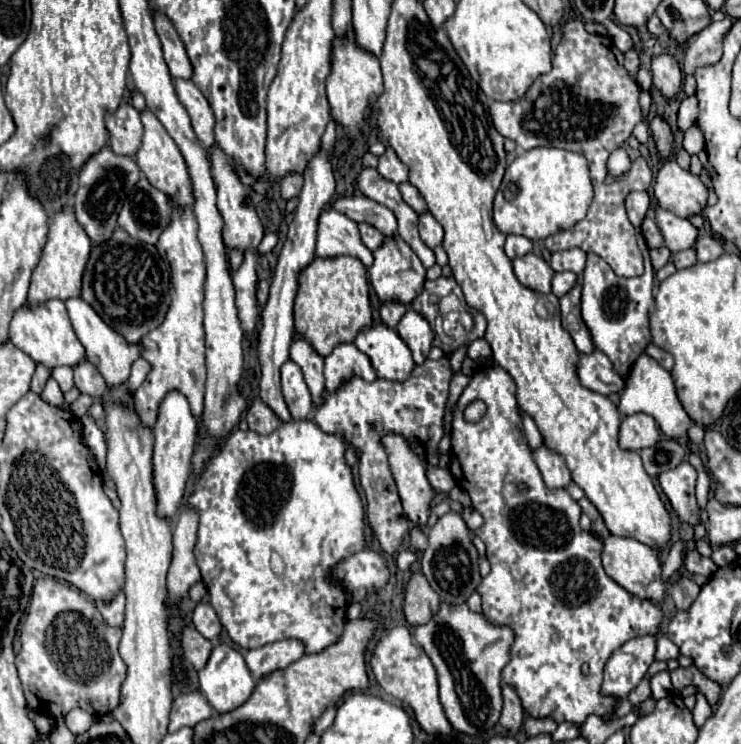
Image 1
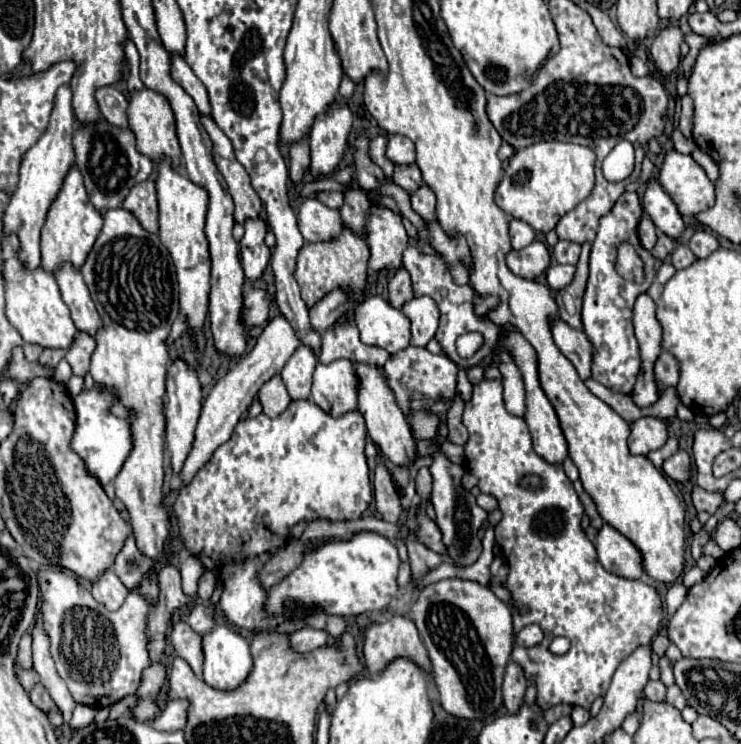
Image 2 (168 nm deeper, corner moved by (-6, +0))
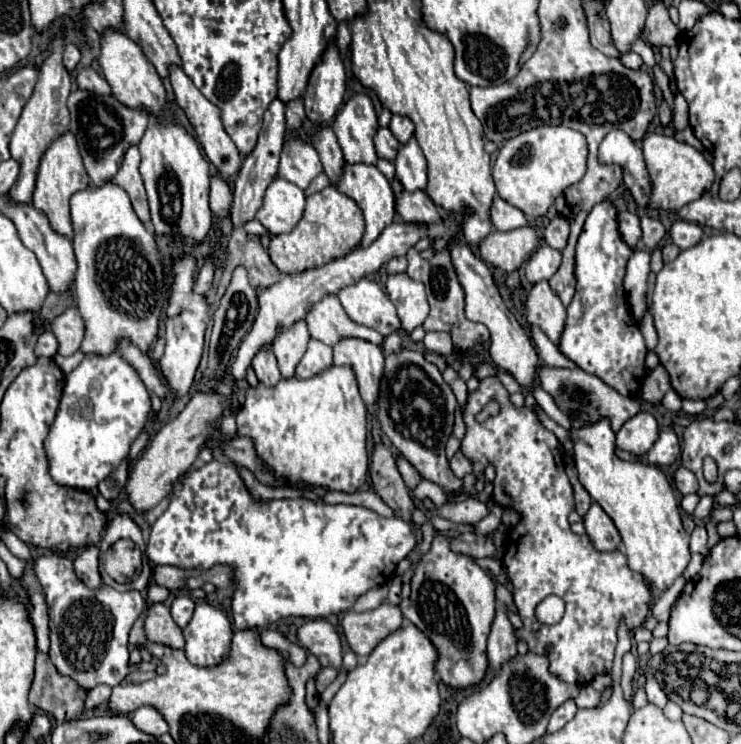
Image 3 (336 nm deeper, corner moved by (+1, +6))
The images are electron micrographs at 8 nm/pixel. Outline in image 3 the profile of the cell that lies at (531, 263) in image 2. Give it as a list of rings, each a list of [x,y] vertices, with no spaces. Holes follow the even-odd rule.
[[[526,226],[512,232],[494,230],[478,246],[478,254],[486,264],[514,272],[530,258],[530,252],[534,252],[534,248],[538,248],[538,232]]]

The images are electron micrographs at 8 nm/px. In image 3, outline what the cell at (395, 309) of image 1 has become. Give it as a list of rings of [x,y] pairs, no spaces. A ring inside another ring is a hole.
[[[398,256],[398,258],[392,258],[392,260],[386,264],[386,272],[388,272],[390,276],[394,276],[394,274],[398,274],[398,272],[406,272],[406,266],[408,266],[406,258],[404,258],[404,256]]]

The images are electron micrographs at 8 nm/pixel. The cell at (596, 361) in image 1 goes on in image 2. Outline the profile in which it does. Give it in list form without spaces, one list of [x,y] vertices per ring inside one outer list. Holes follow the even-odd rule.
[[[561,318],[549,320],[553,342],[559,348],[559,352],[569,358],[569,362],[575,366],[577,374],[587,380],[591,378],[591,360],[593,360],[593,346],[583,330],[571,328]]]

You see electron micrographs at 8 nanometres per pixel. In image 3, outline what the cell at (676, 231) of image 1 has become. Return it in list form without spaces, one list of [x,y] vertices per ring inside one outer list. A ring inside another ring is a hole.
[[[612,130],[602,140],[598,160],[602,160],[602,164],[622,166],[624,184],[632,192],[632,198],[638,204],[638,208],[646,210],[650,206],[652,184],[642,150],[622,130]]]

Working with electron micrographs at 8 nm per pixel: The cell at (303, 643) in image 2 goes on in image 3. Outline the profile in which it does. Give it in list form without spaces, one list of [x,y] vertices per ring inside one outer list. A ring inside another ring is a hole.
[[[322,618],[308,620],[298,628],[296,636],[300,646],[306,648],[310,654],[314,654],[322,666],[334,666],[334,668],[340,666],[342,662],[340,638],[328,620]]]

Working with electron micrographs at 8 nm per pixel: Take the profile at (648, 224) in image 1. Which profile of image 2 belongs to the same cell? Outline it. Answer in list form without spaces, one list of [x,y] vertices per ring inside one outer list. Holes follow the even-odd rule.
[[[647,214],[641,216],[637,232],[639,232],[639,242],[641,242],[641,246],[643,246],[645,250],[651,250],[651,248],[655,246],[655,242],[657,242],[657,230],[655,230],[655,226],[653,226],[653,222],[651,222],[651,218],[649,218]]]

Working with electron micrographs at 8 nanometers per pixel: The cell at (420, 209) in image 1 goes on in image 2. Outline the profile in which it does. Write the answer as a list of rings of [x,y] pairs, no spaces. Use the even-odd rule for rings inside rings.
[[[395,164],[395,174],[393,174],[393,182],[399,184],[401,188],[405,188],[409,194],[413,194],[413,190],[417,190],[417,186],[423,186],[423,178],[419,172],[417,164]]]

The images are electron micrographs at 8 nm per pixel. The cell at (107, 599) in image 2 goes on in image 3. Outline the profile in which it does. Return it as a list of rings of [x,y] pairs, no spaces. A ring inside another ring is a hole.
[[[98,546],[84,548],[74,560],[76,574],[88,588],[100,588],[102,586],[102,576],[100,576],[98,566],[100,566],[98,564]]]

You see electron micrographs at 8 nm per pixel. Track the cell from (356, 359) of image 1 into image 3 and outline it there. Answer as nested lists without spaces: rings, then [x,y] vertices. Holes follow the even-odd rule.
[[[326,296],[324,300],[320,300],[314,310],[306,316],[306,324],[310,330],[310,336],[314,340],[322,340],[328,346],[334,346],[338,340],[342,340],[342,336],[362,336],[362,340],[370,340],[372,344],[382,344],[384,338],[366,326],[354,324],[340,300],[336,296]]]

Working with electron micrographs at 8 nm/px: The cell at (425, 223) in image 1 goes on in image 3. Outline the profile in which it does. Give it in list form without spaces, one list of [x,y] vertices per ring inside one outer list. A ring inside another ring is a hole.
[[[412,138],[406,146],[400,146],[394,166],[396,166],[396,178],[402,184],[402,188],[406,188],[406,192],[416,192],[426,188],[428,184],[426,160],[416,144],[416,138]]]

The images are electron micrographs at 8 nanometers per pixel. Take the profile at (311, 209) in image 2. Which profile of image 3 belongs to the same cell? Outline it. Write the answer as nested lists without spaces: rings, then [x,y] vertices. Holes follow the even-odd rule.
[[[276,178],[266,194],[264,194],[264,204],[258,210],[256,218],[270,230],[270,234],[286,234],[292,232],[302,218],[306,206],[306,194],[298,186]]]

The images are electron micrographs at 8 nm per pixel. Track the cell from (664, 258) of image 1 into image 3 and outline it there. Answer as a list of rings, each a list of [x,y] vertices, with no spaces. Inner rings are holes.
[[[650,216],[642,218],[642,242],[648,250],[654,250],[662,242],[664,232],[666,230],[658,218],[650,218]]]

